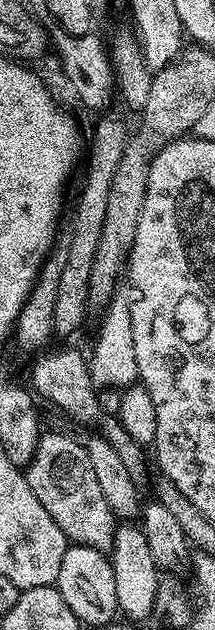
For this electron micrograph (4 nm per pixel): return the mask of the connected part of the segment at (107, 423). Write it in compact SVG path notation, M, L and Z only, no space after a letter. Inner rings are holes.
M63 345L60 351L51 351L52 349L44 350L42 353L34 356L35 364L31 367L31 383L34 394L40 400L48 399L49 402L59 407L67 416L76 419L79 423L84 423L87 427L92 427L90 430L95 433L101 433L107 438L109 443L113 445L113 449L117 449L117 453L121 456L121 462L125 464L125 470L129 473L129 477L133 477L133 481L137 484L146 484L147 479L147 459L149 463L149 455L144 448L134 439L129 437L129 433L123 427L123 422L119 419L118 414L107 410L103 405L103 400L97 394L96 388L93 387L91 381L91 370L86 359L86 356L79 351L74 351L73 348L67 347L71 345Z

